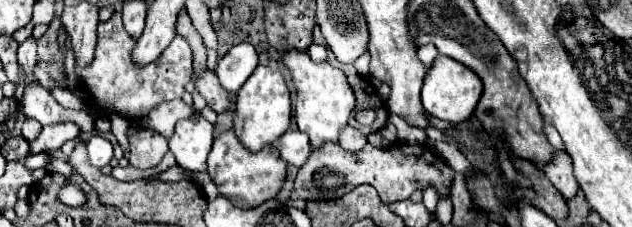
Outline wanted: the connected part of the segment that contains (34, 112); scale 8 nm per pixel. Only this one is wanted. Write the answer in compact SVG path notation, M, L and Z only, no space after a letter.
M33 84L25 90L23 106L21 106L25 118L35 118L41 124L63 124L63 122L75 122L86 133L92 132L94 118L84 111L67 110L57 104L57 100L47 92L43 86Z

